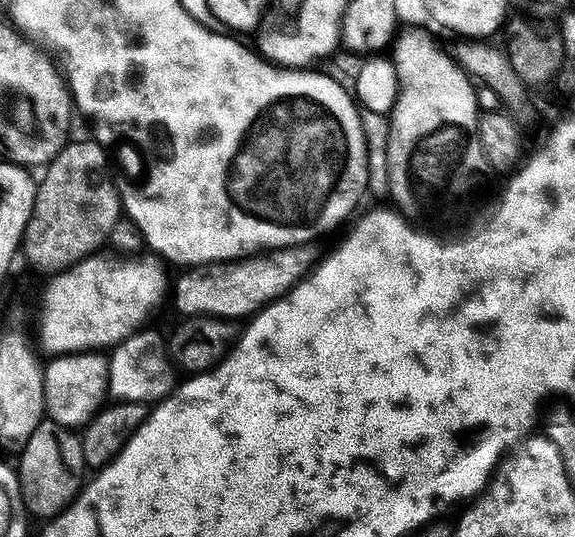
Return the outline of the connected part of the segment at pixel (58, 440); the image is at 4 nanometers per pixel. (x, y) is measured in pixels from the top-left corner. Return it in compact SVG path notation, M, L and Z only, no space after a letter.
M47 417L37 425L37 429L33 429L33 437L29 437L18 455L17 474L23 506L32 516L36 515L37 518L43 519L42 521L54 519L74 501L84 482L82 438L74 430L54 423Z

